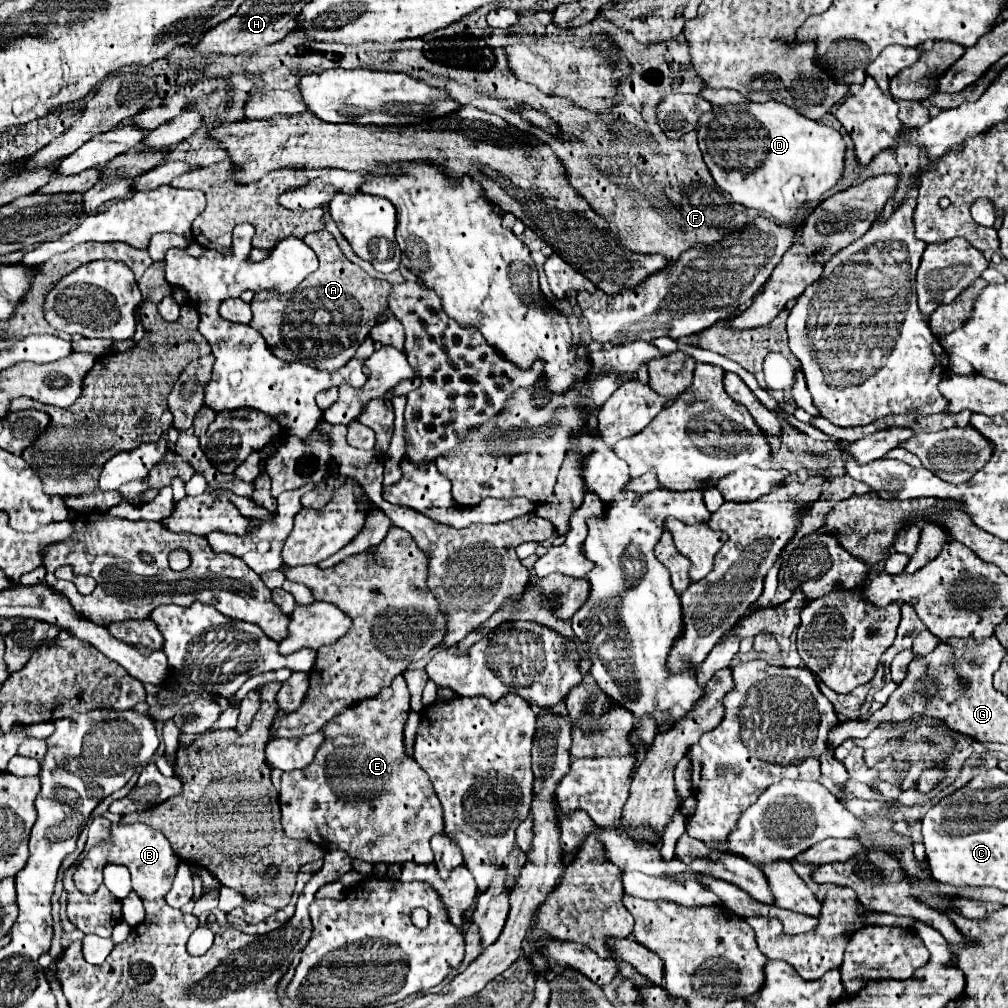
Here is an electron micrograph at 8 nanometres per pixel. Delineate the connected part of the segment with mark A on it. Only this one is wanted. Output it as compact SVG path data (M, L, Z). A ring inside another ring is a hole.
M327 230L307 234L303 240L311 242L313 252L319 256L319 270L303 280L295 292L255 294L251 302L251 328L265 338L277 358L299 360L333 372L353 358L359 344L375 326L377 314L387 310L391 284L371 276L365 280L365 270L341 254L335 238Z

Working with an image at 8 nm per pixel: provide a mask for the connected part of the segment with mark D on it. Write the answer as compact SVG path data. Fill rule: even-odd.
M769 100L765 104L727 104L713 106L711 112L703 114L697 124L697 140L703 160L715 180L715 184L729 192L733 202L743 204L773 216L777 222L791 222L801 206L819 200L829 188L833 188L843 174L845 142L843 136L815 120L809 120L793 108Z

